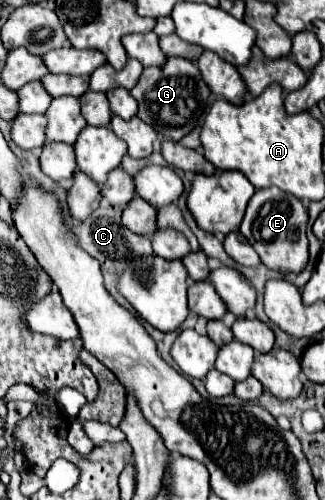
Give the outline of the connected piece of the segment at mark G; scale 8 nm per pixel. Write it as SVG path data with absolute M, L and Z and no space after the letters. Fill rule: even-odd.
M171 56L159 68L145 68L139 82L129 90L129 94L139 104L137 118L147 122L157 134L169 140L181 140L203 120L211 92L203 82L199 68L191 60Z

